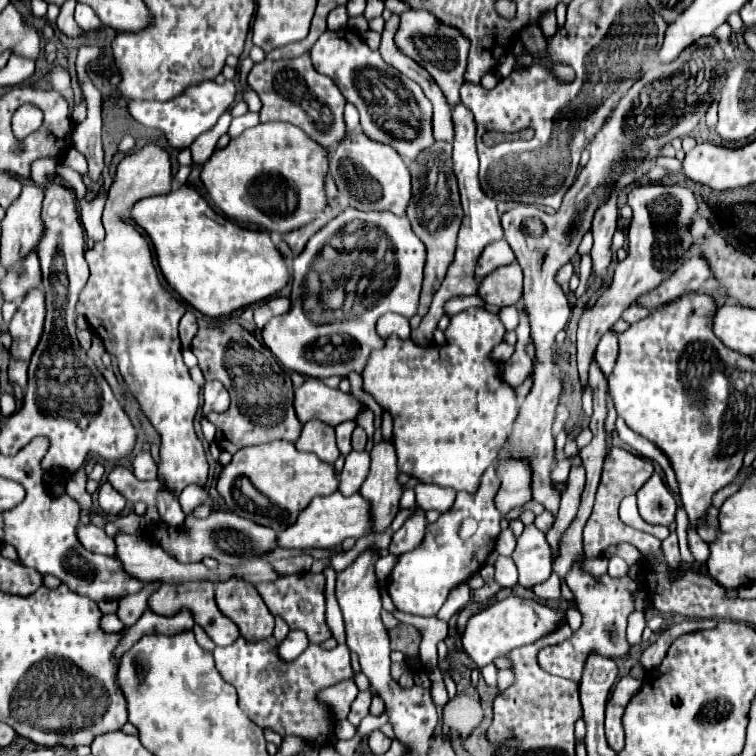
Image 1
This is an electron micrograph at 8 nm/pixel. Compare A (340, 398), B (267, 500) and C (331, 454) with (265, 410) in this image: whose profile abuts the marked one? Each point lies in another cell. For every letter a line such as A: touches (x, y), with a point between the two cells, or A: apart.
A: touches (294, 409)
B: touches (263, 443)
C: touches (299, 434)

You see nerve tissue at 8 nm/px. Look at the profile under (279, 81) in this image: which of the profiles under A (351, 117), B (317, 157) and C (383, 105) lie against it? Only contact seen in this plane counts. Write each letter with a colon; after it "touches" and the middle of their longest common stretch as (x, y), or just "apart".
A: touches (343, 116)
B: touches (300, 130)
C: touches (328, 76)

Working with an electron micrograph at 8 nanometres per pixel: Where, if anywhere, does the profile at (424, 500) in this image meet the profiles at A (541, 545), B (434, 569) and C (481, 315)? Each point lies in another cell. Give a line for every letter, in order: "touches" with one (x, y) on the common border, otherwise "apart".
A: apart
B: touches (452, 505)
C: touches (439, 485)

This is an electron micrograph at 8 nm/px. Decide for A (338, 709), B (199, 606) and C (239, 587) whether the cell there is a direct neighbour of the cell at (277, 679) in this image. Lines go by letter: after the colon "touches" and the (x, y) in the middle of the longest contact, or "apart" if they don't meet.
A: touches (322, 700)
B: touches (229, 644)
C: touches (254, 640)

